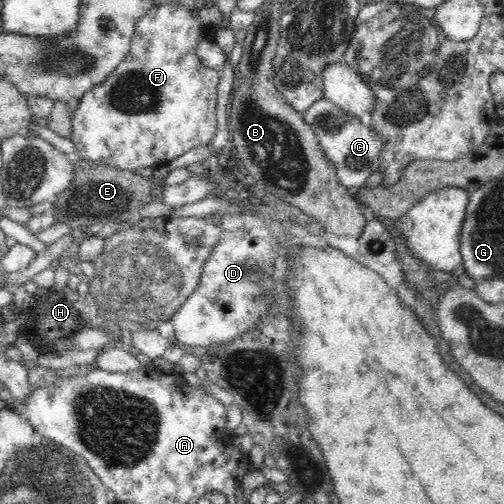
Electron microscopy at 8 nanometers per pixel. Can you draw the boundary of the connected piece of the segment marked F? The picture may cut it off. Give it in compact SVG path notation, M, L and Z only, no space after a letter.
M162 2L162 4L154 5L150 8L136 24L134 36L131 40L131 48L125 60L112 72L112 75L108 76L108 79L103 84L92 88L80 99L80 104L72 115L73 131L69 139L73 142L81 158L104 163L122 170L135 171L146 166L155 168L178 158L178 156L182 156L182 154L186 154L188 150L206 146L208 142L211 142L216 136L216 132L218 132L218 116L216 116L216 112L218 112L218 84L220 84L219 80L222 72L215 71L204 65L197 50L204 40L212 40L214 32L215 25L204 24L202 18L196 16L194 10L184 6L182 2Z

